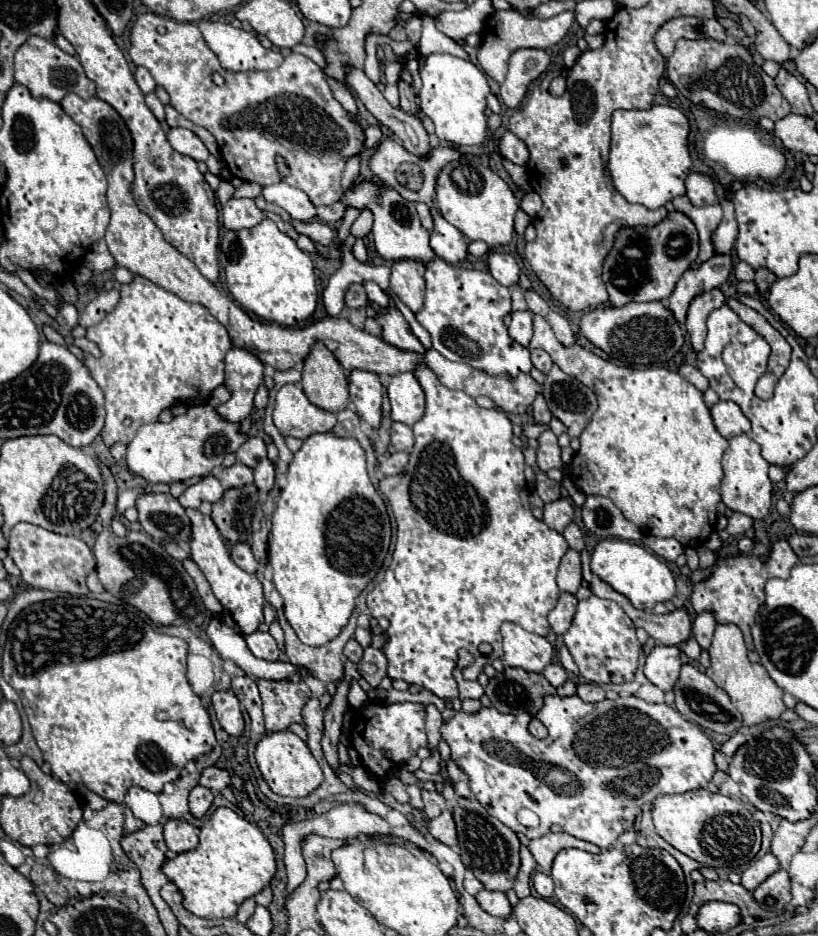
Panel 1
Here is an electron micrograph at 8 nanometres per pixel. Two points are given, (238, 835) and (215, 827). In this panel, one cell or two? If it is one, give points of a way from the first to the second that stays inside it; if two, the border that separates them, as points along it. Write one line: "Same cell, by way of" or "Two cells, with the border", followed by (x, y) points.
Same cell, by way of (227, 832)

